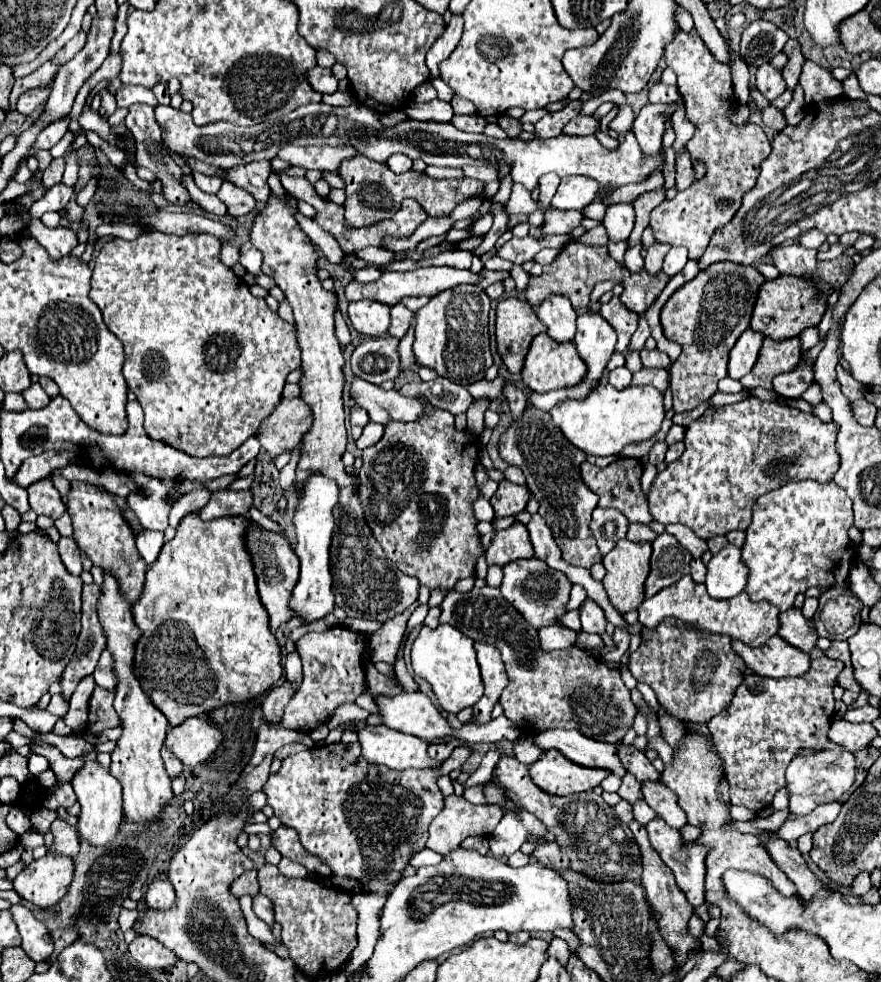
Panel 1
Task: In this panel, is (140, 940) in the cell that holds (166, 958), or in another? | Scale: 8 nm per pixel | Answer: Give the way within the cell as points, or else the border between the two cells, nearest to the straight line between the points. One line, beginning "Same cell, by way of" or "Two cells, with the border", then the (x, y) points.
Same cell, by way of (158, 950)

